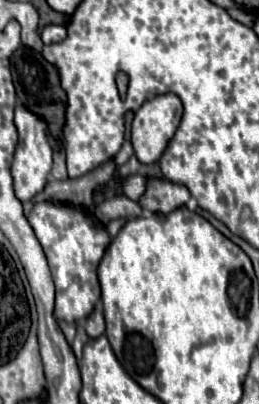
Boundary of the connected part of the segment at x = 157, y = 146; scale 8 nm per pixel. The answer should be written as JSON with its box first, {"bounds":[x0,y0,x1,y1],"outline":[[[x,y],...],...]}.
{"bounds":[131,94,183,162],"outline":[[[175,94],[155,96],[135,112],[131,126],[131,144],[139,162],[159,162],[171,138],[175,136],[181,114],[183,104]]]}

